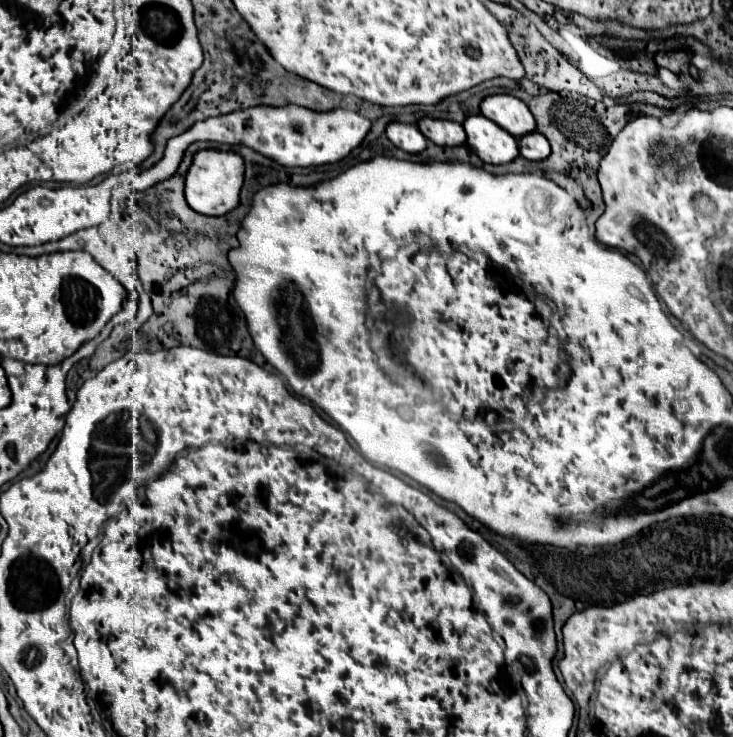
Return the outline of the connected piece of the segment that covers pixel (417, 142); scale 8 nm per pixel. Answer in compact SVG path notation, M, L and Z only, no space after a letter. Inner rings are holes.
M398 121L388 123L386 135L398 149L402 149L406 153L420 153L426 147L426 137L420 133L420 129L416 125L398 123Z

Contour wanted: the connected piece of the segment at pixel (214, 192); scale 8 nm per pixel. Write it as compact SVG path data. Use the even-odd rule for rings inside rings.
M200 149L194 153L192 165L186 173L186 201L202 215L226 215L238 207L238 193L244 181L244 159L236 151Z

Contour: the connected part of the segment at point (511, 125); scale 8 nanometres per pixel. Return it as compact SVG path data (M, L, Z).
M488 95L480 103L480 113L514 137L528 135L536 129L534 117L524 101L512 95Z

